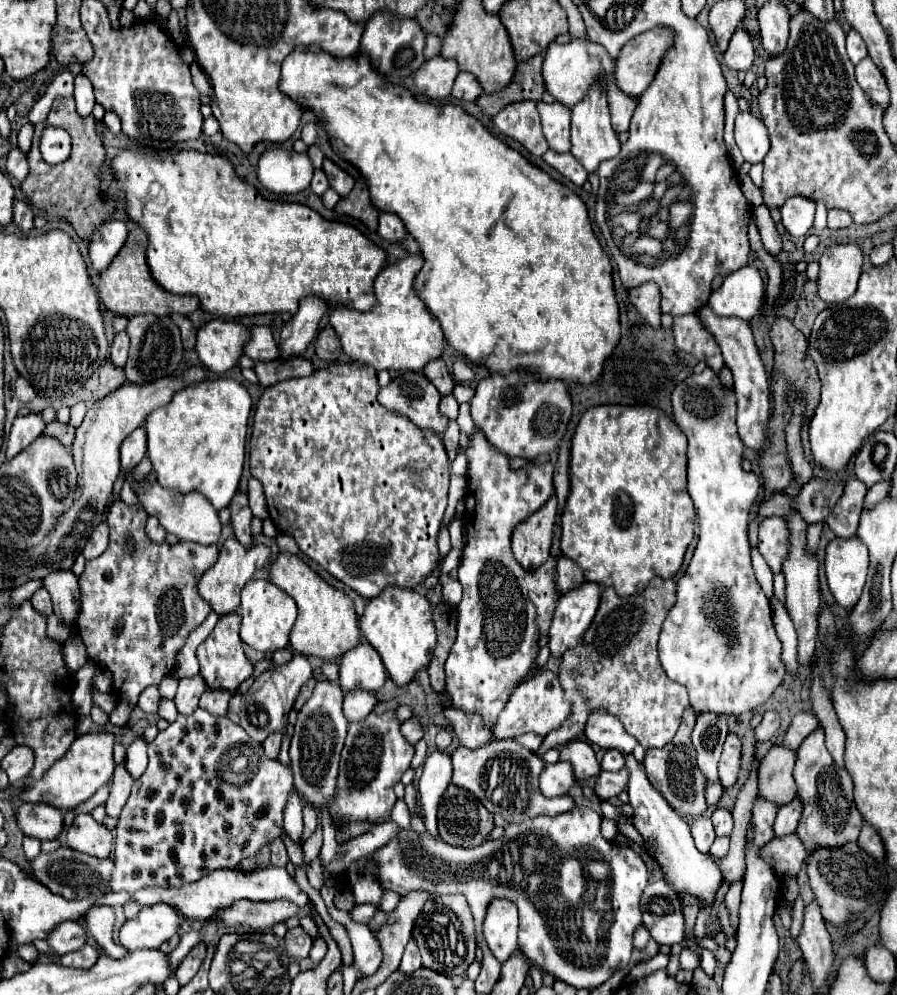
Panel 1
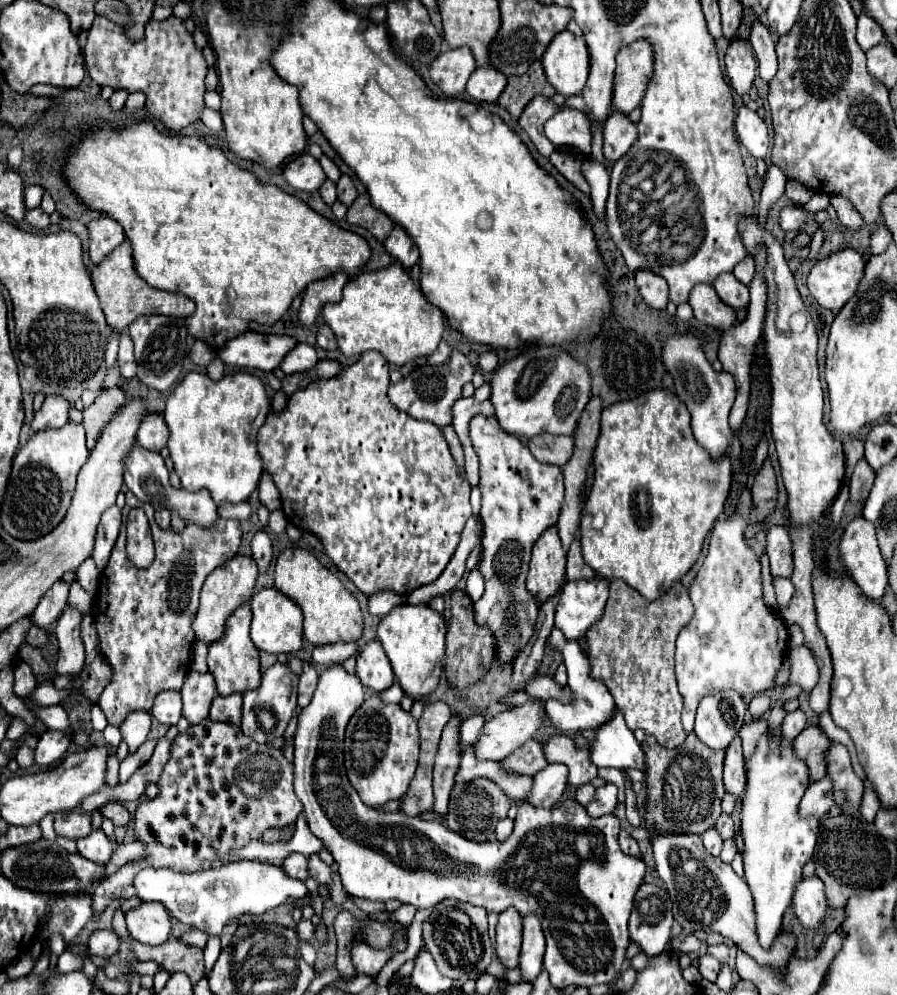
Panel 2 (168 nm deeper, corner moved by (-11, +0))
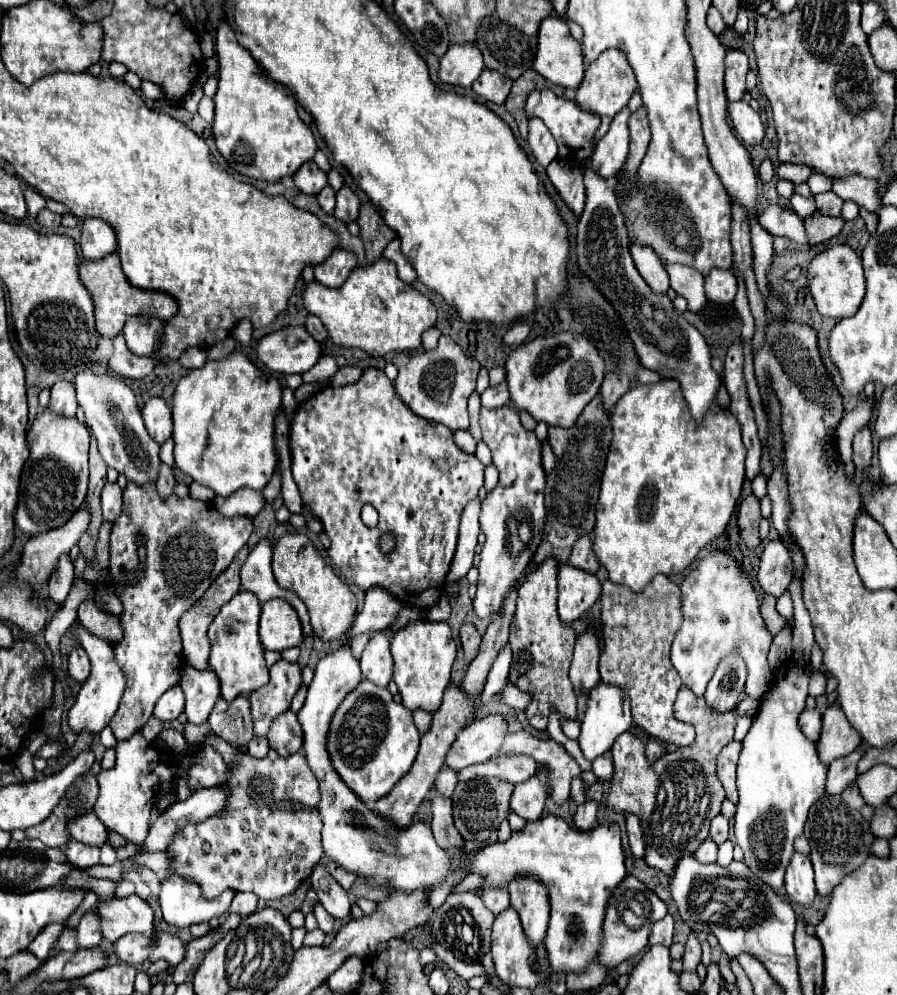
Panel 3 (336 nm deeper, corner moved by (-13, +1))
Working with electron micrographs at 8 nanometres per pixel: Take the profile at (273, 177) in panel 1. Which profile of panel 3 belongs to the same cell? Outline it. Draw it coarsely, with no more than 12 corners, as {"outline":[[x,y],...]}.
{"outline":[[314,161],[300,165],[294,183],[302,193],[316,195],[328,185]]}

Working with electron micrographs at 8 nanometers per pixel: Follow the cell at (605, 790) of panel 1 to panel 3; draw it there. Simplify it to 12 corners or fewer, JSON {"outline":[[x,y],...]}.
{"outline":[[596,801],[578,805],[574,827],[590,829],[596,825],[600,805]]}

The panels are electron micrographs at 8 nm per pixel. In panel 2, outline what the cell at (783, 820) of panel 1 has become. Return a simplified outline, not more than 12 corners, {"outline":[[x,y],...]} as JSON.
{"outline":[[822,778],[808,786],[800,816],[822,818],[832,806],[832,782]]}

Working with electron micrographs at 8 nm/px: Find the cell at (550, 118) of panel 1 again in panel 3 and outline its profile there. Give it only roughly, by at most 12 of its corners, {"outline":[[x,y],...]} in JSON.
{"outline":[[550,89],[528,95],[560,159],[584,163],[600,117]]}

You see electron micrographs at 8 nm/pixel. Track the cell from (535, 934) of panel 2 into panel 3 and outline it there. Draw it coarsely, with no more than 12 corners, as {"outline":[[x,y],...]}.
{"outline":[[532,875],[508,883],[510,905],[526,937],[542,943],[550,917],[548,889]]}

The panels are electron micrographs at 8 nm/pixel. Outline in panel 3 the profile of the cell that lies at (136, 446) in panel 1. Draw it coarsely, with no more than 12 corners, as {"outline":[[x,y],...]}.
{"outline":[[148,399],[142,419],[150,437],[172,437],[172,413],[164,399]]}

